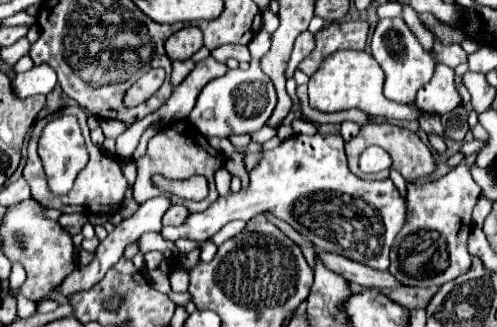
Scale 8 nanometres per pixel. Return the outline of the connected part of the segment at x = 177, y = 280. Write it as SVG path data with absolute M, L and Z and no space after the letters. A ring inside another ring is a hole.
M174 271L170 275L170 285L172 285L172 291L176 291L176 293L186 291L188 289L188 281L190 281L188 271Z

